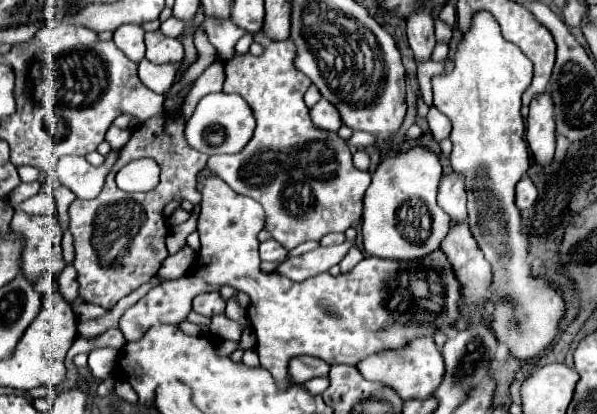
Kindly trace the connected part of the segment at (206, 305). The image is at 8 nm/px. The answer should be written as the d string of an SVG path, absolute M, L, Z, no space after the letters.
M219 292L201 294L193 300L193 310L203 316L209 316L209 318L215 314L225 314L225 300L221 298Z

